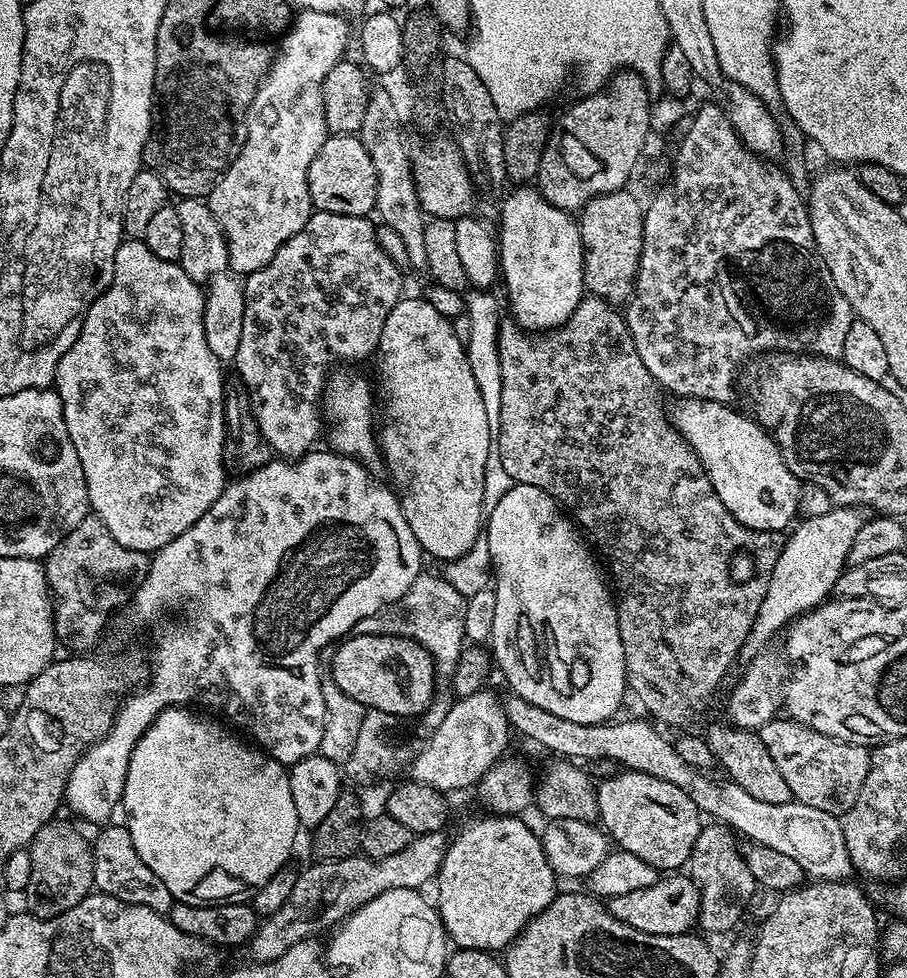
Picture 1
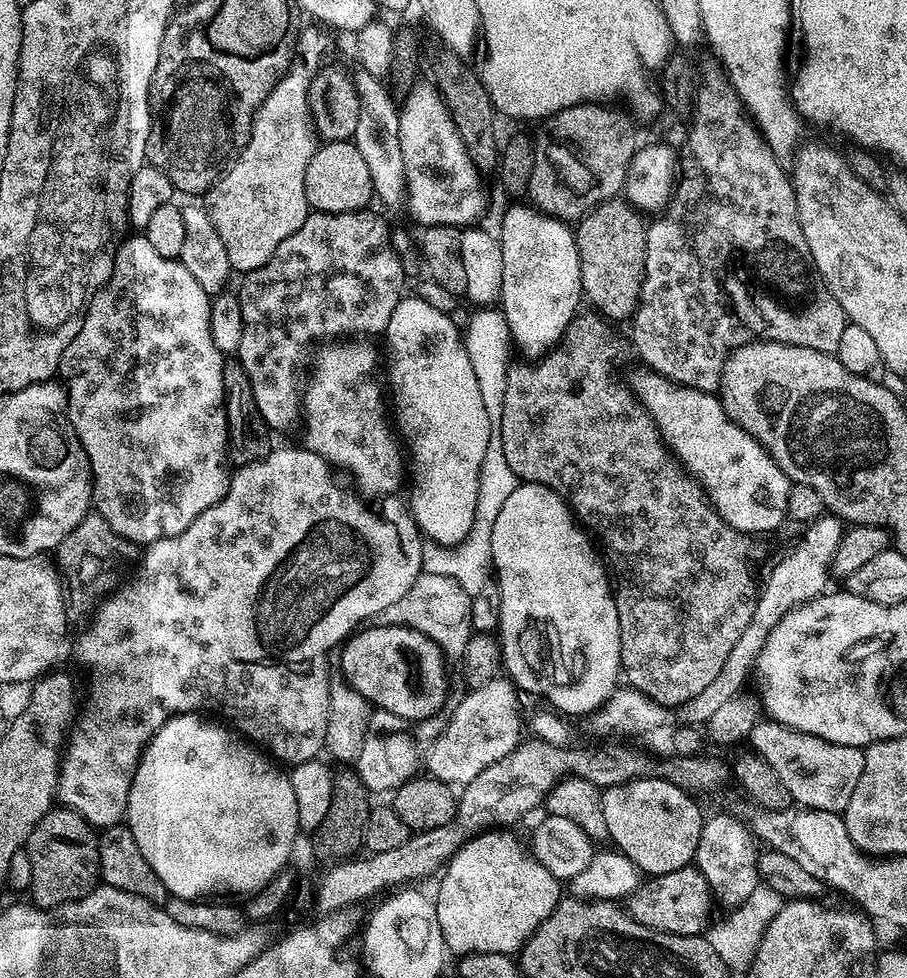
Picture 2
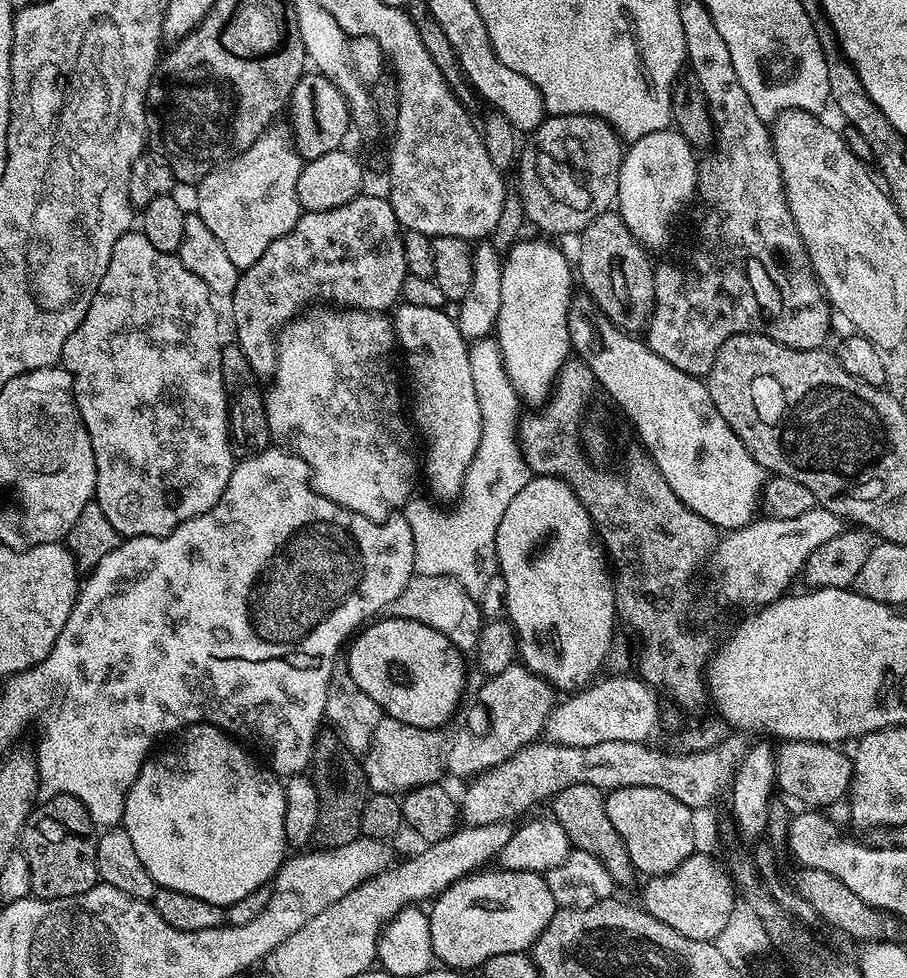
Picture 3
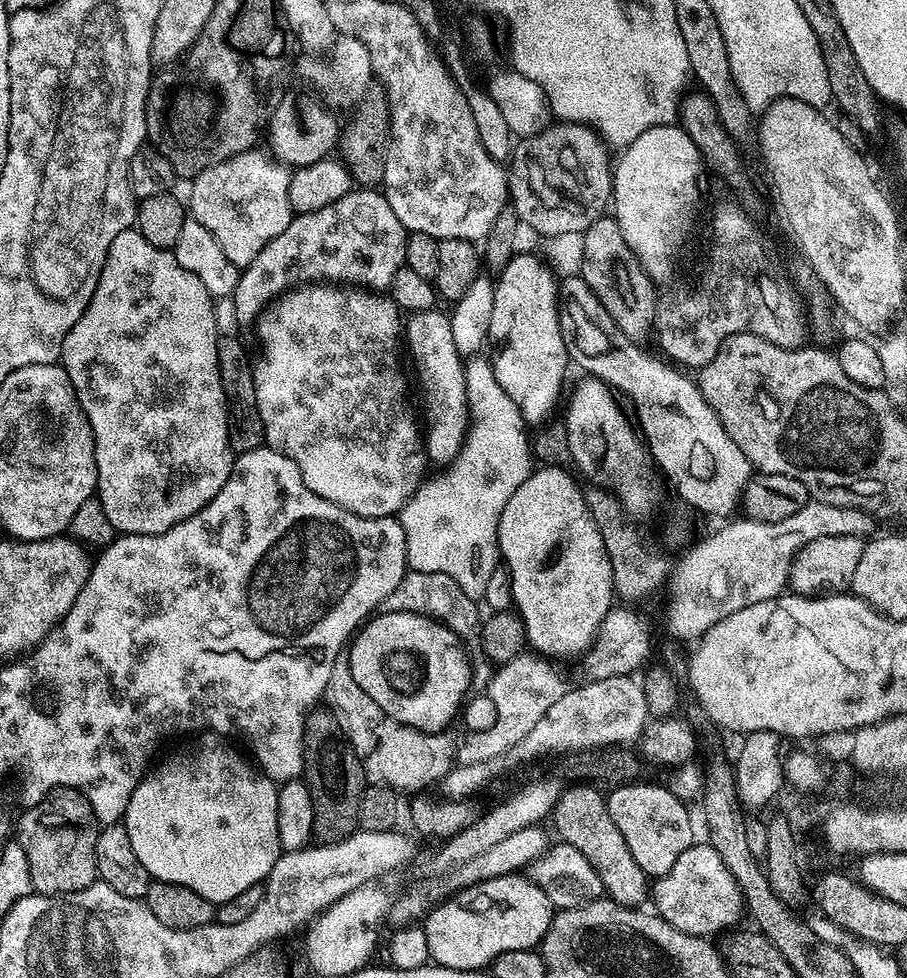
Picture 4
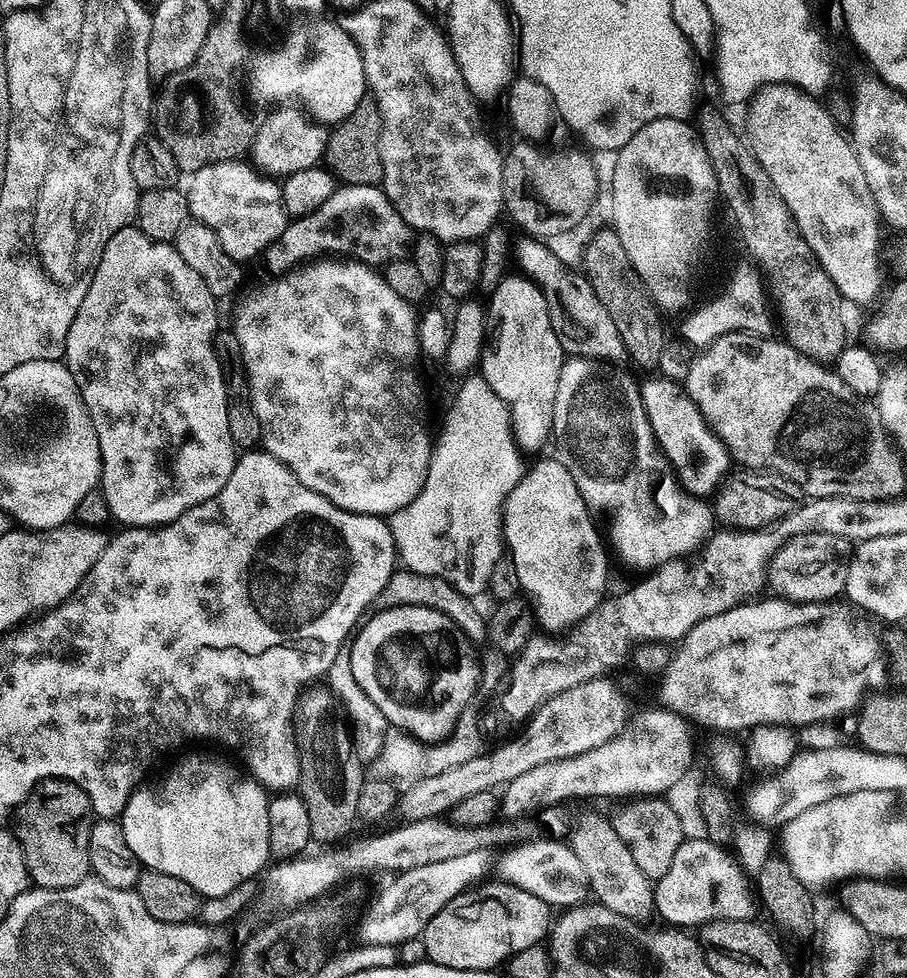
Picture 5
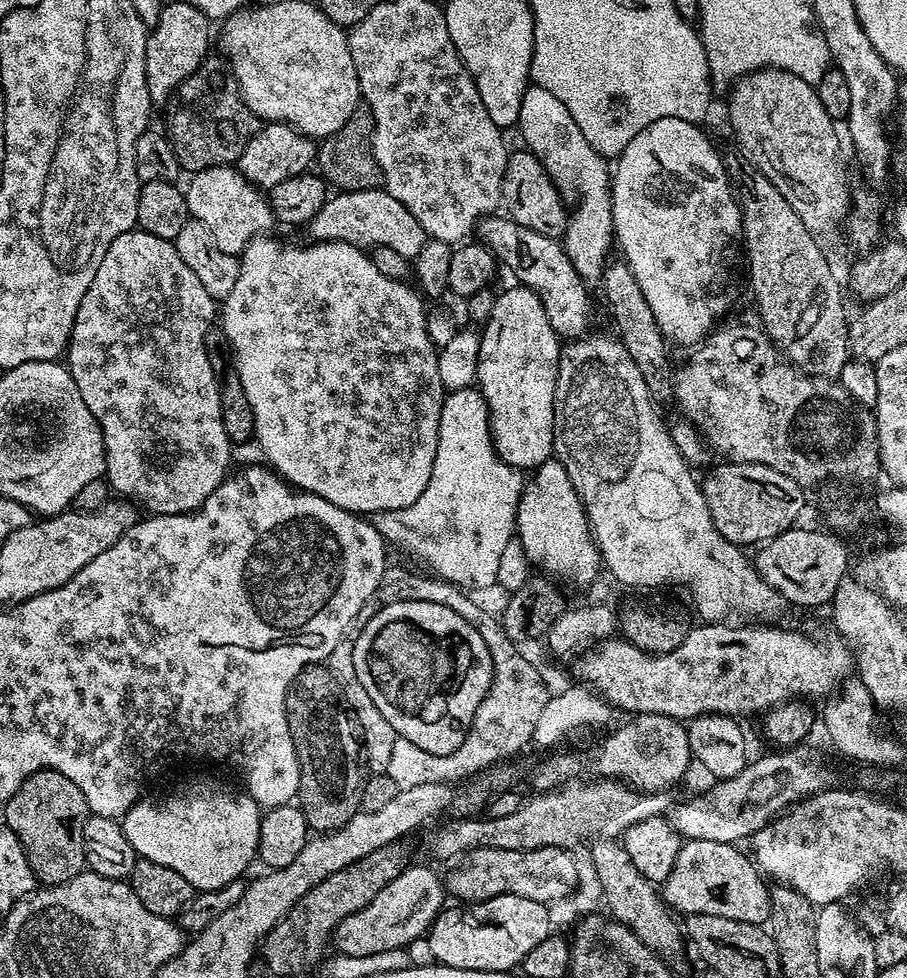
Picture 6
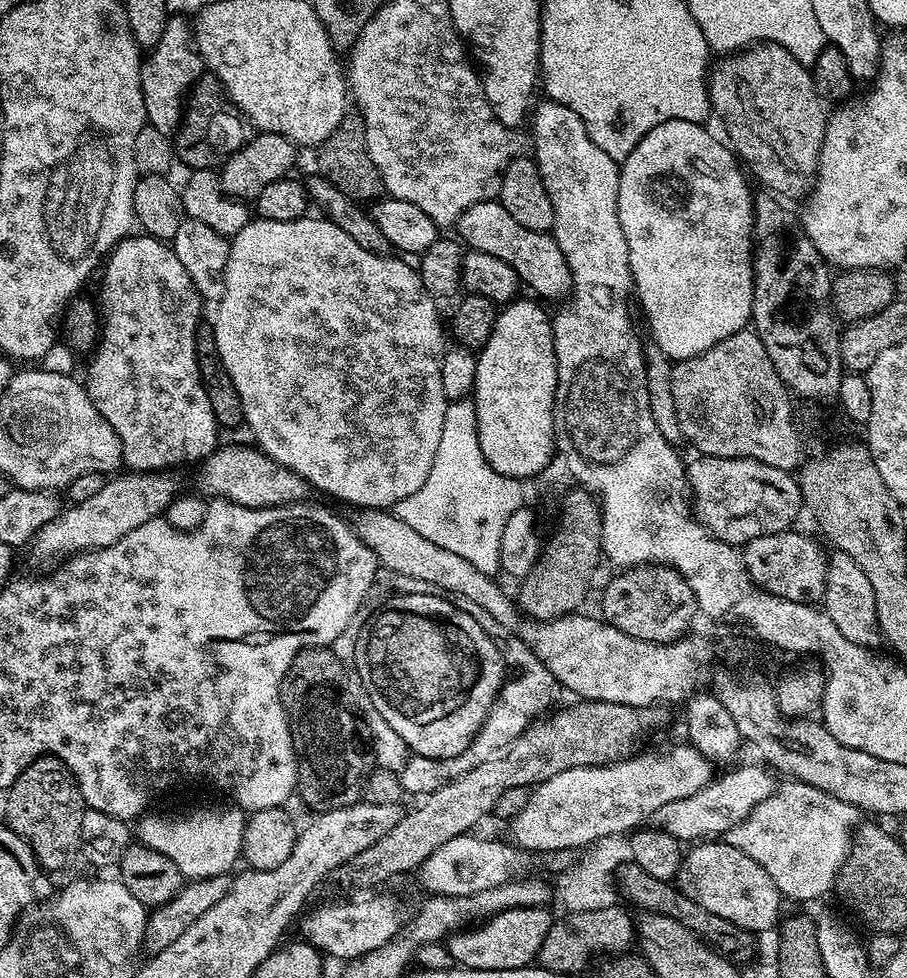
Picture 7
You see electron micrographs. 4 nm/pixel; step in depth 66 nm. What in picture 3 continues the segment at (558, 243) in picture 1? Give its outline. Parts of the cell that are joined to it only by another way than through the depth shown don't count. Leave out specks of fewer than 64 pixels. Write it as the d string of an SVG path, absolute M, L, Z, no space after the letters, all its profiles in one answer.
M520 238L516 241L506 253L506 259L503 261L504 269L502 270L502 304L498 306L498 316L496 318L496 326L494 329L494 339L500 346L500 353L502 354L502 362L504 369L516 395L521 401L528 406L539 406L548 399L552 385L556 383L556 375L560 372L560 368L564 365L564 361L569 359L570 345L568 343L568 307L572 304L574 293L572 293L572 280L574 284L574 268L568 265L568 260L555 248L552 244L547 244L544 240L525 240Z

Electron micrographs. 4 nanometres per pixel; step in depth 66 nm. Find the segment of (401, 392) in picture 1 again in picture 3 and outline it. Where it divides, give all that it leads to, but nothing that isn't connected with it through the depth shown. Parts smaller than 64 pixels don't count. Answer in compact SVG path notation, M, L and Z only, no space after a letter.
M401 303L394 312L394 327L396 343L399 351L408 355L408 372L412 375L410 416L415 427L424 431L428 443L428 457L422 460L423 475L428 475L434 491L455 493L478 450L482 414L470 378L469 345L455 319L446 313L444 308Z

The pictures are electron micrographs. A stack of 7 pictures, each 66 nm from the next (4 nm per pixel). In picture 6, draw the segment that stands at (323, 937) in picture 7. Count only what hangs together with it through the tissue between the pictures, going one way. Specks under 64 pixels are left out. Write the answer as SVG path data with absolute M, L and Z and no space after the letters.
M409 865L402 874L378 892L373 902L362 910L347 915L334 929L334 946L339 953L360 957L378 954L388 949L407 947L414 939L423 937L431 927L433 921L440 915L446 902L446 886L443 879L426 866Z

